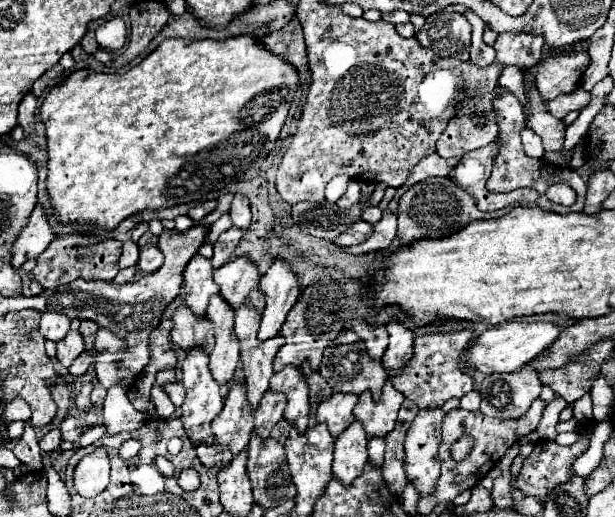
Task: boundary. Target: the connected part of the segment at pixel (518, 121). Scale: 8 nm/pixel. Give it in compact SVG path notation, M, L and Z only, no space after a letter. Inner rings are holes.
M503 90L503 94L495 100L495 110L499 114L499 140L501 140L501 150L499 154L495 156L495 162L493 162L493 172L487 180L487 190L491 192L511 192L515 188L523 188L523 186L531 186L533 190L539 192L539 200L537 200L537 206L543 208L543 210L551 210L551 212L583 212L583 202L585 202L585 190L587 190L587 184L583 182L583 178L571 170L571 168L561 168L561 166L553 166L545 160L539 160L539 158L529 158L525 152L523 152L523 144L521 144L521 130L525 128L525 116L523 116L523 108L521 104L517 102L517 98L509 92L509 90ZM555 182L565 182L569 184L575 192L577 192L577 202L573 206L559 206L555 202L549 202L547 196L545 196L545 190L547 186L555 184Z

